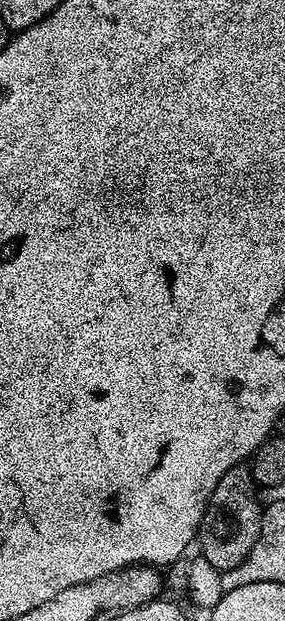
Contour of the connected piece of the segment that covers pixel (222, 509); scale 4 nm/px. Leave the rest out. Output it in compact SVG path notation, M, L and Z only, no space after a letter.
M239 465L228 469L224 477L216 484L216 489L206 506L202 522L198 525L197 546L202 546L201 558L208 561L216 570L231 571L240 561L244 561L256 545L258 534L262 528L263 508L258 507L258 499L254 496L255 481L249 466Z

